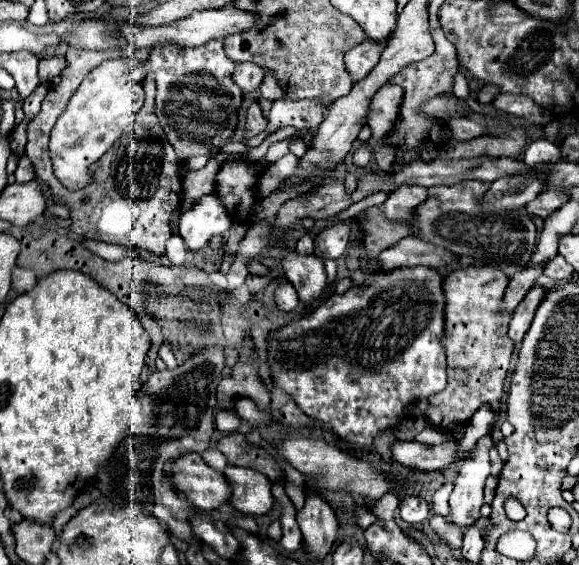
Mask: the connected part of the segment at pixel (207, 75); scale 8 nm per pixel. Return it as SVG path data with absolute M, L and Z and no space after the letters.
M220 39L200 47L156 47L148 61L144 61L144 67L148 67L144 73L154 73L156 77L156 115L180 159L216 153L230 139L242 101L242 89L232 79L234 65L226 57Z

